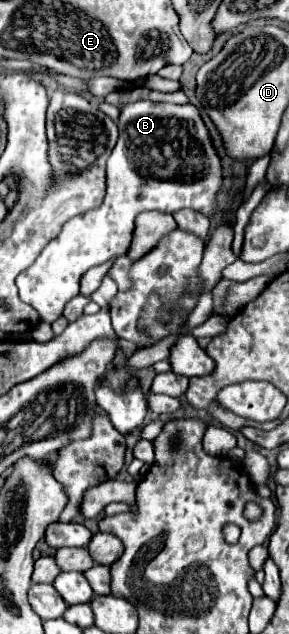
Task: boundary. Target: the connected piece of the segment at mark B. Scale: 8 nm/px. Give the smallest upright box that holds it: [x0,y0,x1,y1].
[16,101,222,323]

